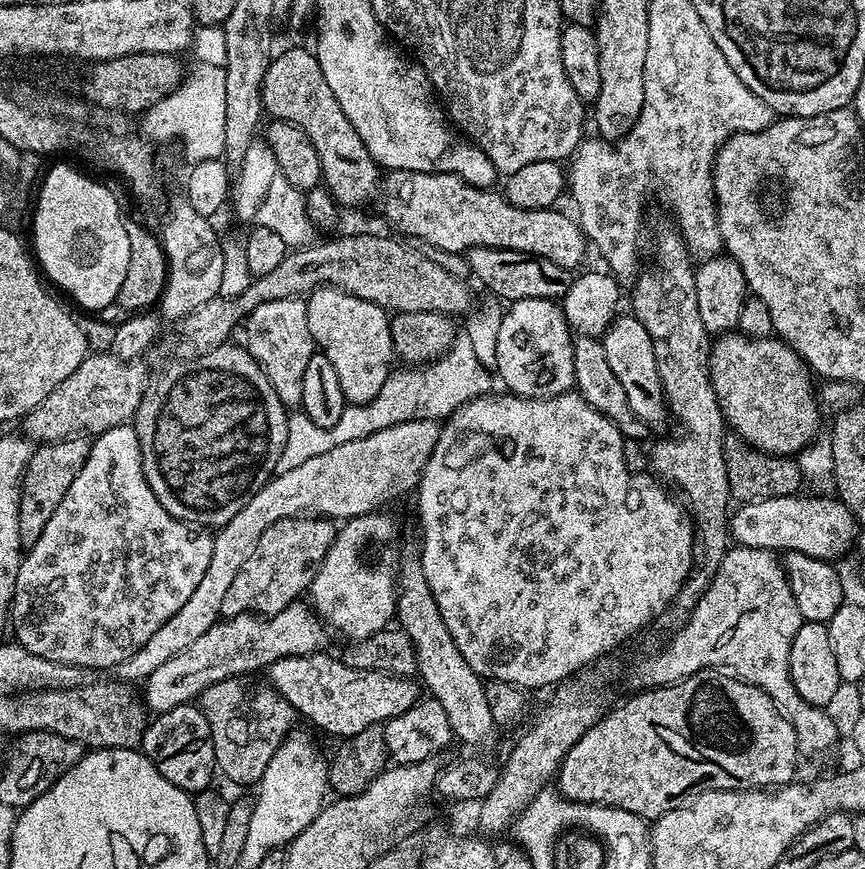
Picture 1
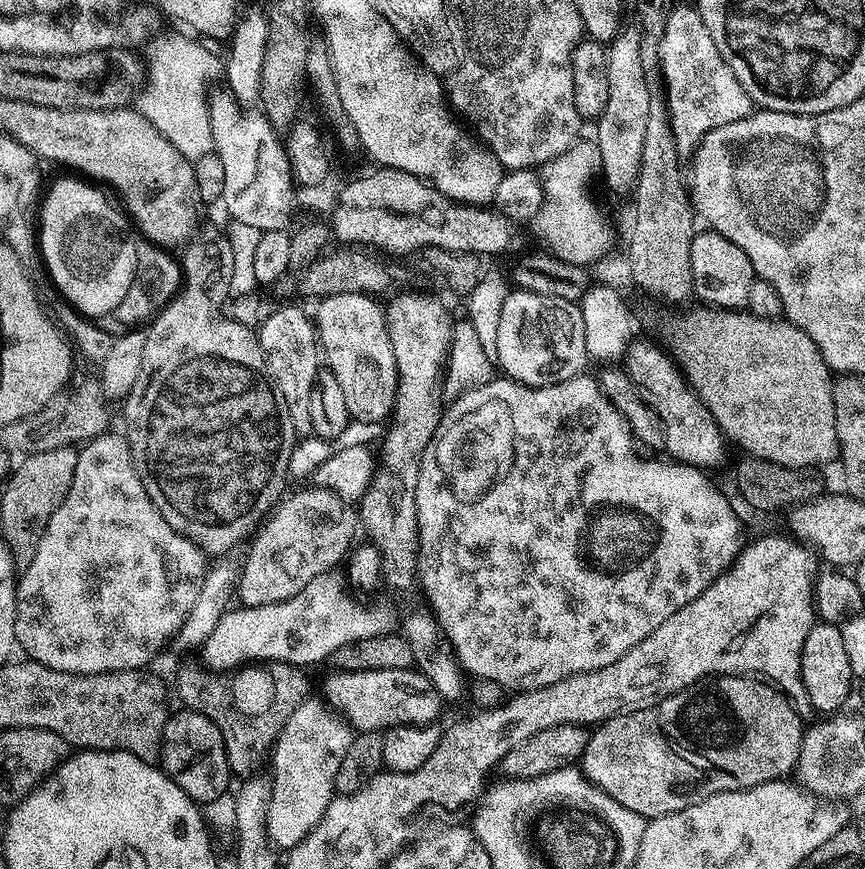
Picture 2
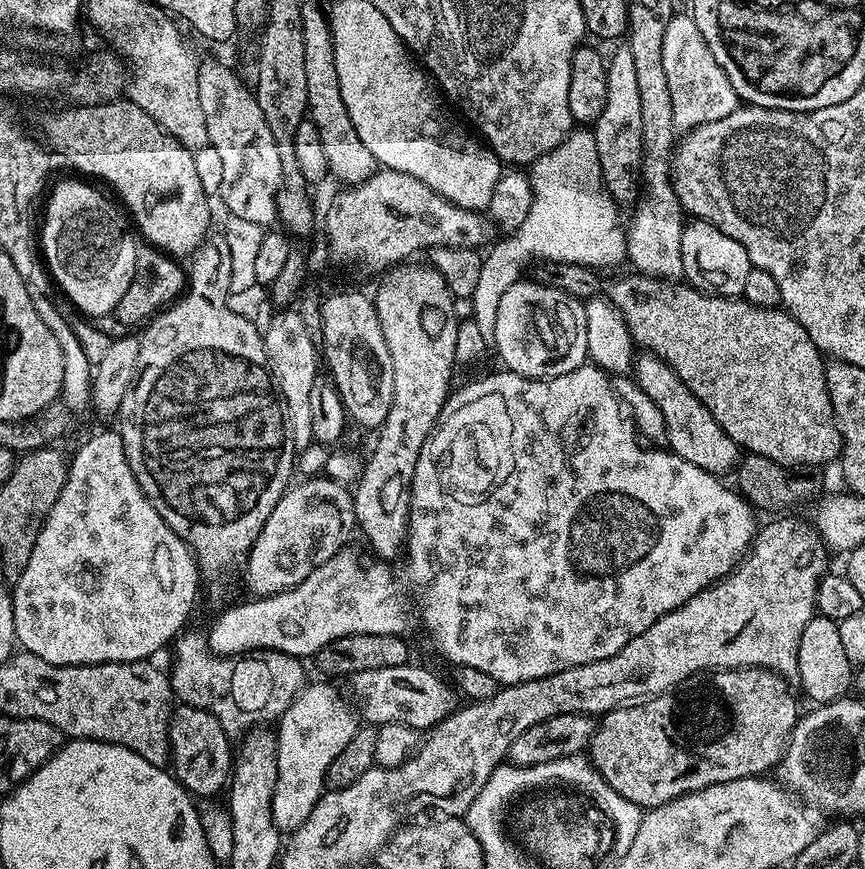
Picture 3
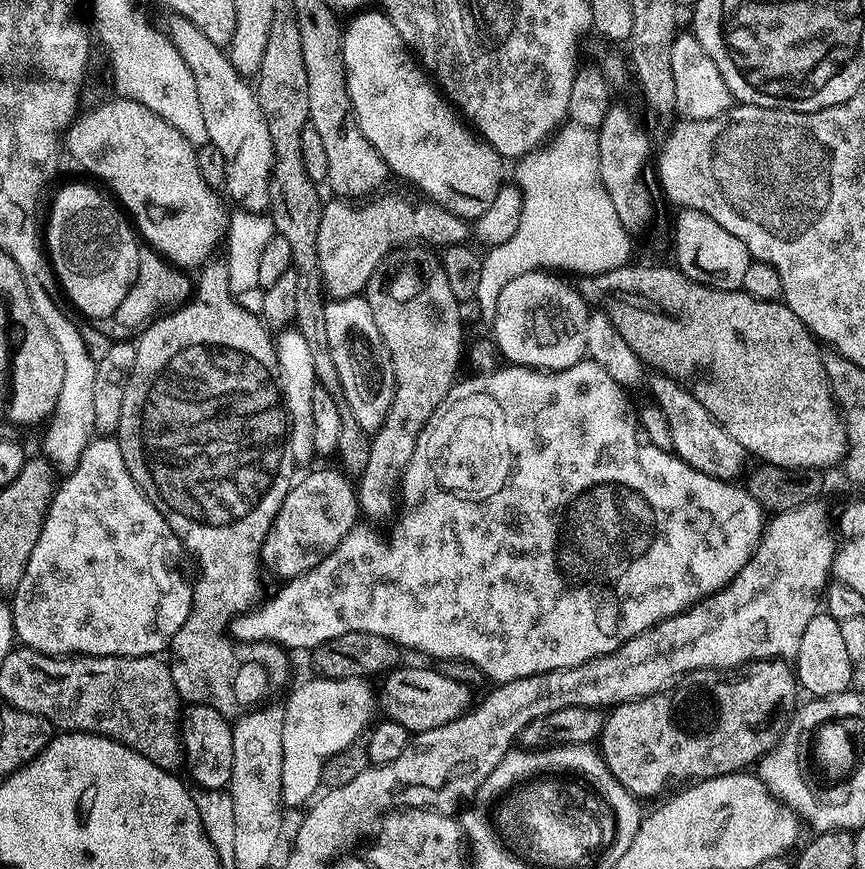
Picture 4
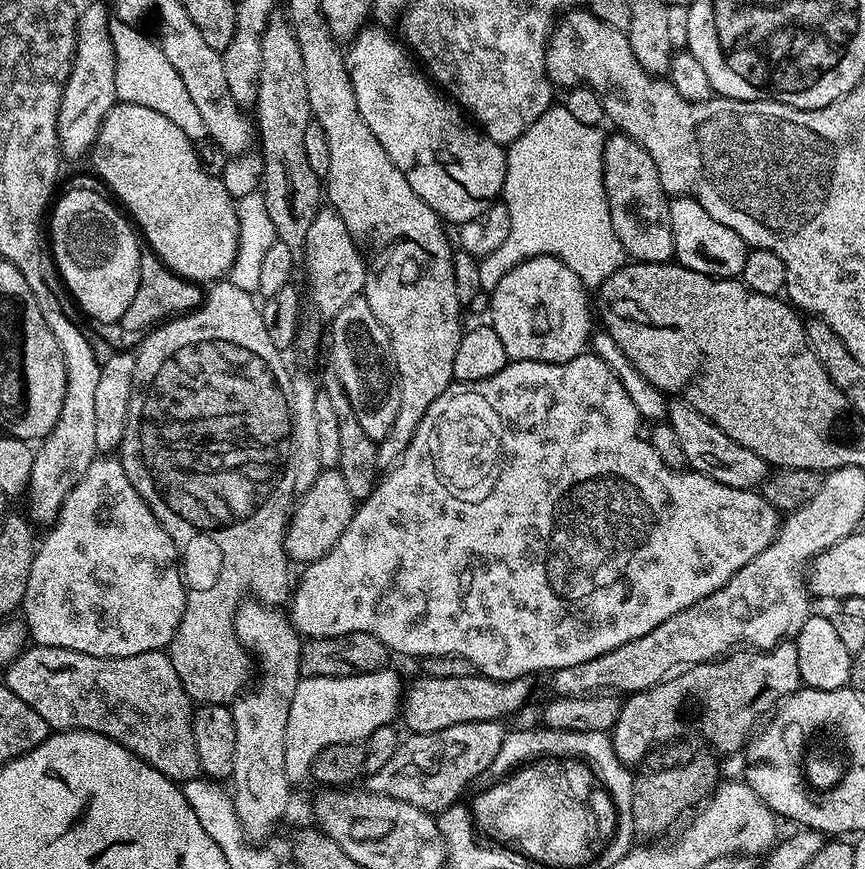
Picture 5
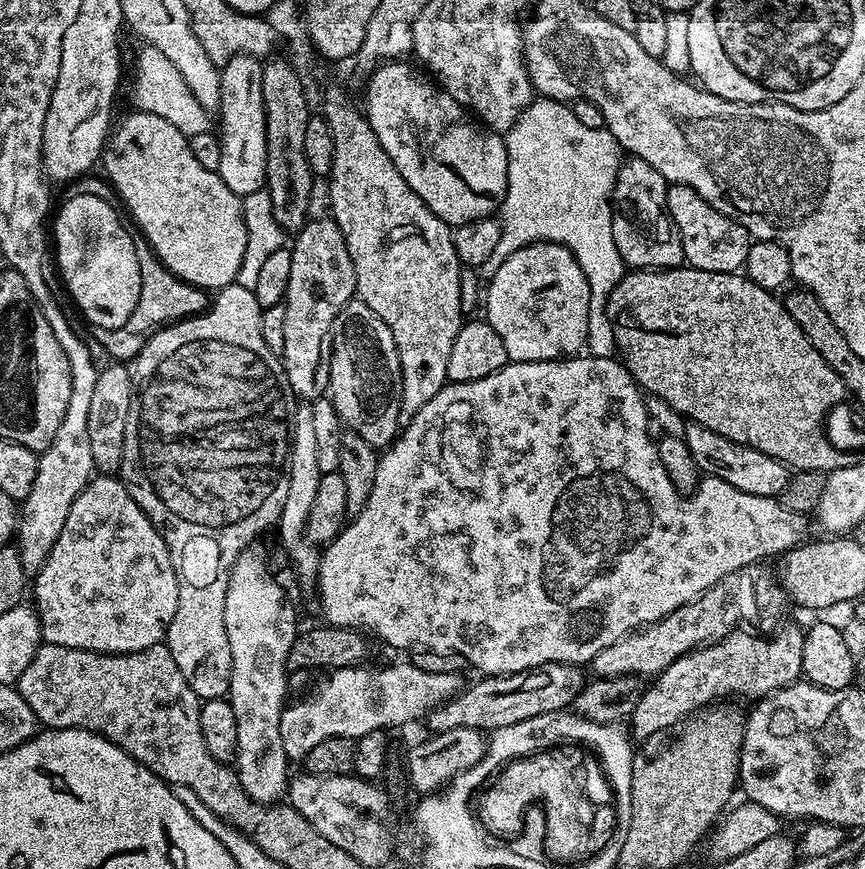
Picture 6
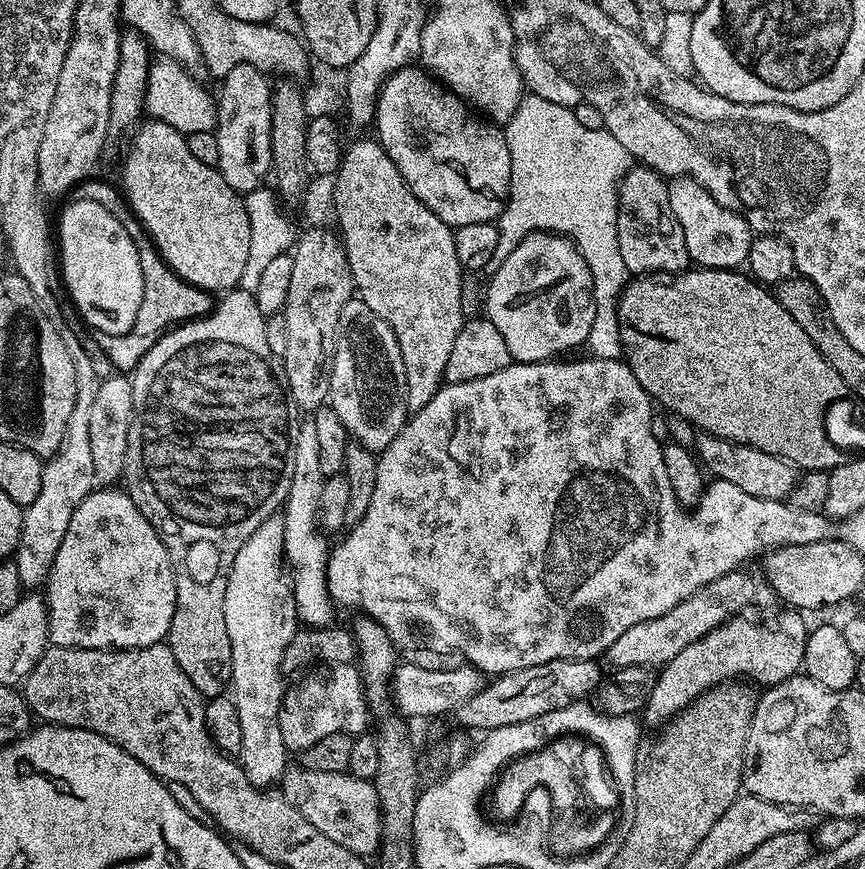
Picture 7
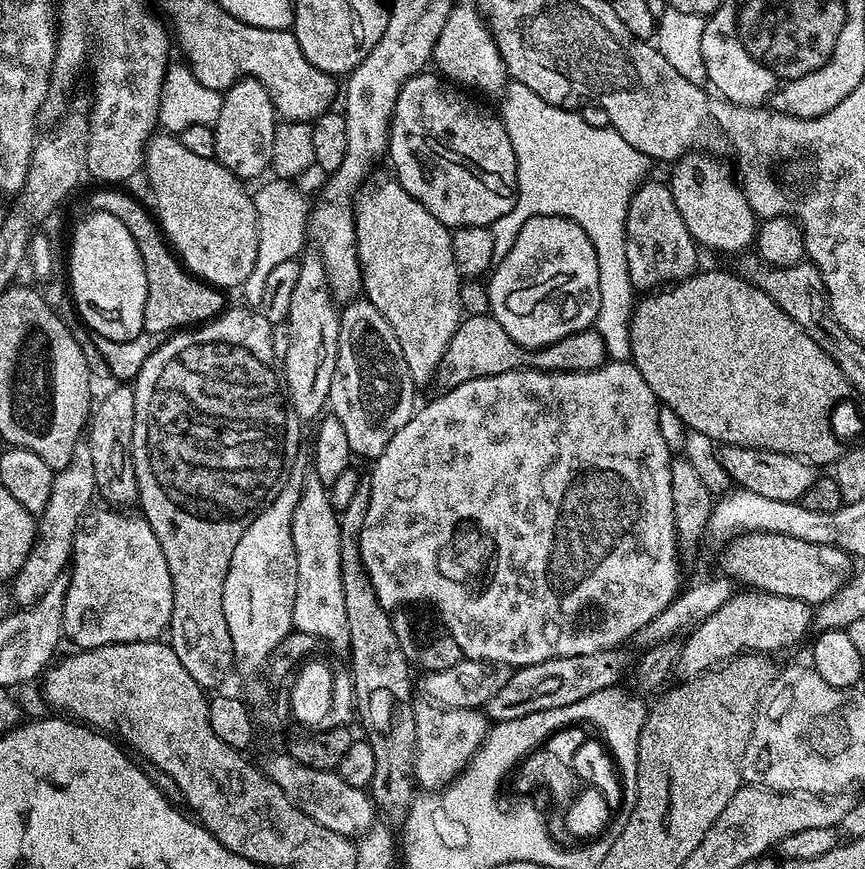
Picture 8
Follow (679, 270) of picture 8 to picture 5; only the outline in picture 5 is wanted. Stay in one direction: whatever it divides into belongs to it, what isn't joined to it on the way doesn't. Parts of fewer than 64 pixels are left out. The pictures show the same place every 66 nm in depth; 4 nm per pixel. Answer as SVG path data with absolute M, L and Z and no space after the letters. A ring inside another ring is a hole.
M623 134L609 135L604 141L604 189L610 222L618 242L633 261L667 264L674 256L674 234L670 226L669 193L664 191L654 166L654 158L638 142Z

